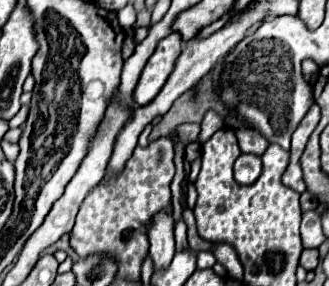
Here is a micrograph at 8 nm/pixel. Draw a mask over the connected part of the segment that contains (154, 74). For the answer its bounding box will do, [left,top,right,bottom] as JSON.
[134,32,182,106]

